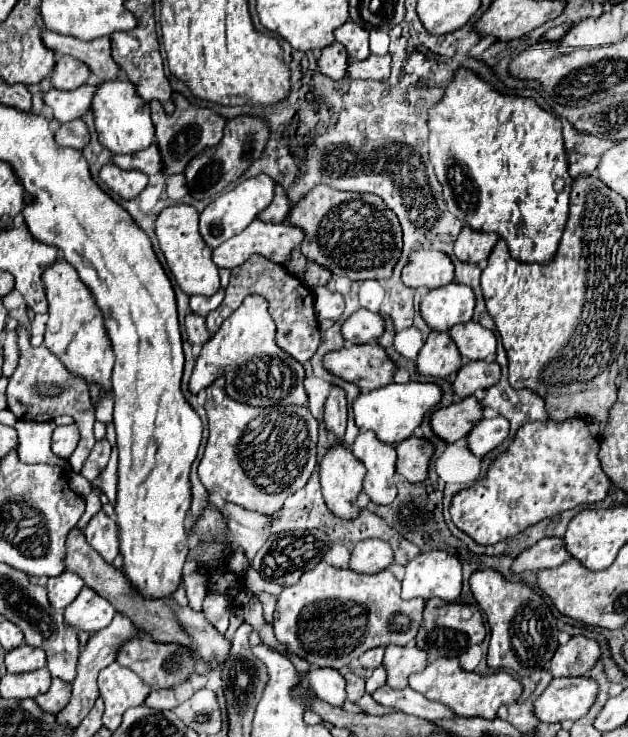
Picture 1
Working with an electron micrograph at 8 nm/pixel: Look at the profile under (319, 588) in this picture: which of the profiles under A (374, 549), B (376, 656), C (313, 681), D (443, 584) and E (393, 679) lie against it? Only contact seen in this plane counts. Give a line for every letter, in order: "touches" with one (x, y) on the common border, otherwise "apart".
A: touches (365, 572)
B: touches (368, 649)
C: touches (326, 666)
D: touches (411, 598)
E: touches (399, 644)

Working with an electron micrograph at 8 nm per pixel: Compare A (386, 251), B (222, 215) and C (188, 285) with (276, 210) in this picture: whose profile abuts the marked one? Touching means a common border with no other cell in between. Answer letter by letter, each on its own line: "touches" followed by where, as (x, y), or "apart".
A: touches (289, 213)
B: touches (272, 200)
C: apart

